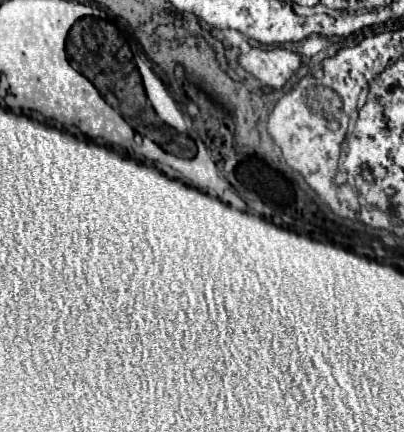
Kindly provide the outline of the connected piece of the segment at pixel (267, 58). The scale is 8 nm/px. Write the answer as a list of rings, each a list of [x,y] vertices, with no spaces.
[[[252,47],[248,53],[242,53],[238,57],[238,65],[244,71],[252,73],[256,79],[260,79],[264,85],[278,89],[298,69],[300,57],[294,51],[288,51],[282,47],[276,47],[276,49]]]

